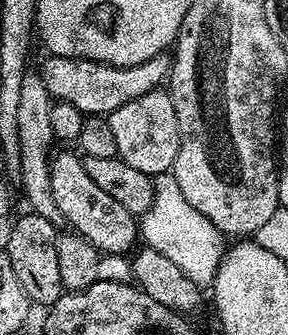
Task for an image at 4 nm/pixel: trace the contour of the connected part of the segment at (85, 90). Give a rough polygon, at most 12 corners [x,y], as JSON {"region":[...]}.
{"region":[[168,54],[134,67],[49,55],[50,96],[86,117],[168,80]]}

